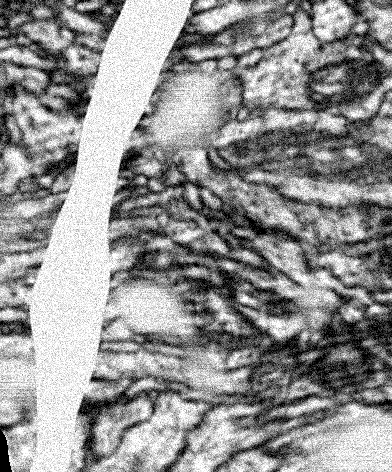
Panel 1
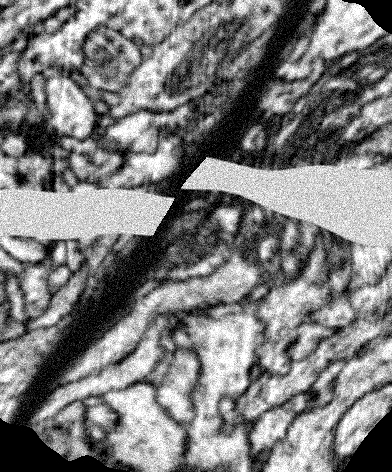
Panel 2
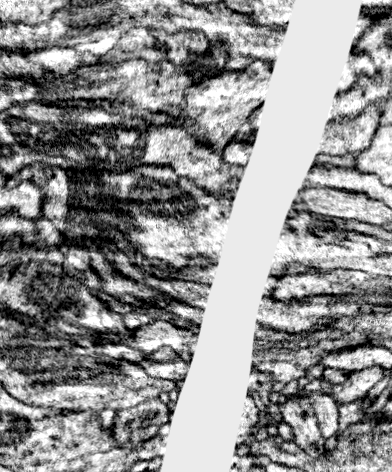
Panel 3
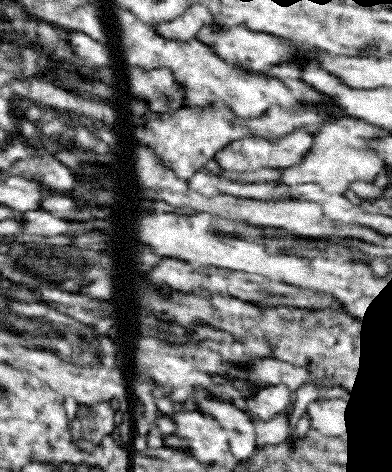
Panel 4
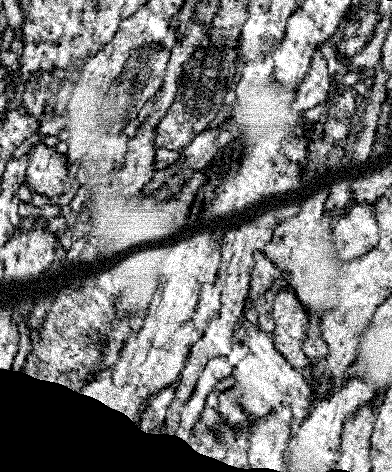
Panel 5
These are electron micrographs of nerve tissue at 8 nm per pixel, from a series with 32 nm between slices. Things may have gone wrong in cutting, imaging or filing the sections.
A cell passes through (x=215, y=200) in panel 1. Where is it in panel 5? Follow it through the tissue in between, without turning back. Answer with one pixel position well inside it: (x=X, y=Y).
(x=163, y=158)

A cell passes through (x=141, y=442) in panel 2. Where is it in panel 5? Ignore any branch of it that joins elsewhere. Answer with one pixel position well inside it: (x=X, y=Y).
(x=265, y=380)

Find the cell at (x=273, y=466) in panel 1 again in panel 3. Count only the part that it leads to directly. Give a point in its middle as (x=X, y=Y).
(x=188, y=44)

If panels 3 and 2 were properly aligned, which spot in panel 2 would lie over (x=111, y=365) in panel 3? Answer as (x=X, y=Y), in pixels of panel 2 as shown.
(x=175, y=97)

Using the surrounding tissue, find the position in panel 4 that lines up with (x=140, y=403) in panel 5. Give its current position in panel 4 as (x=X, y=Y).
(x=382, y=269)

